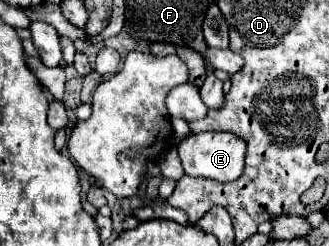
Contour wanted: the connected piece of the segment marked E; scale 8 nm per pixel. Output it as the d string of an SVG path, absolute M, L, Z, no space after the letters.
M199 132L187 136L179 144L179 158L183 162L185 174L189 176L201 176L209 180L219 180L219 182L233 182L237 176L243 174L243 164L245 164L245 148L247 144L233 136L231 132Z

